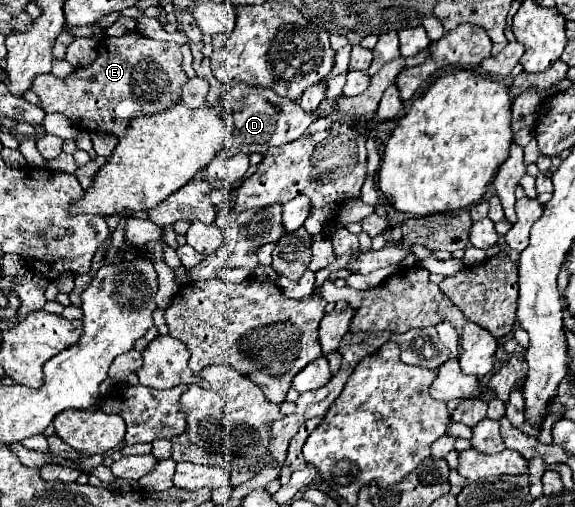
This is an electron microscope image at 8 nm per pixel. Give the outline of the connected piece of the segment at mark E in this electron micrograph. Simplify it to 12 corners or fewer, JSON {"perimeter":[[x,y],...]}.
{"perimeter":[[104,37],[66,79],[34,77],[46,113],[122,137],[178,103],[178,43]]}

